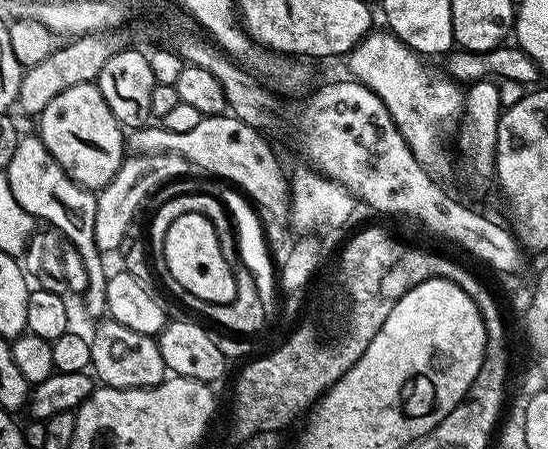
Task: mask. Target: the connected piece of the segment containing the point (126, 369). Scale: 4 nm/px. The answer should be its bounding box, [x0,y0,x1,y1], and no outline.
[89,319,168,389]

